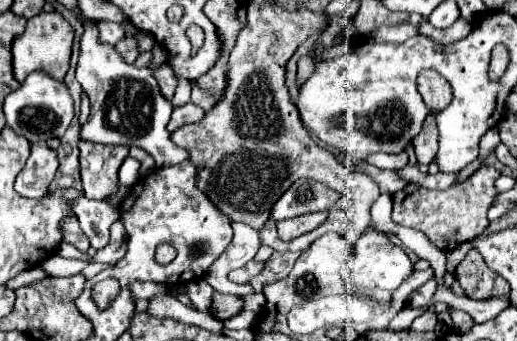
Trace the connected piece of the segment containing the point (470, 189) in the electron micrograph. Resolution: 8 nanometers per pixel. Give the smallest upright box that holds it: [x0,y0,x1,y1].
[393,166,499,252]

